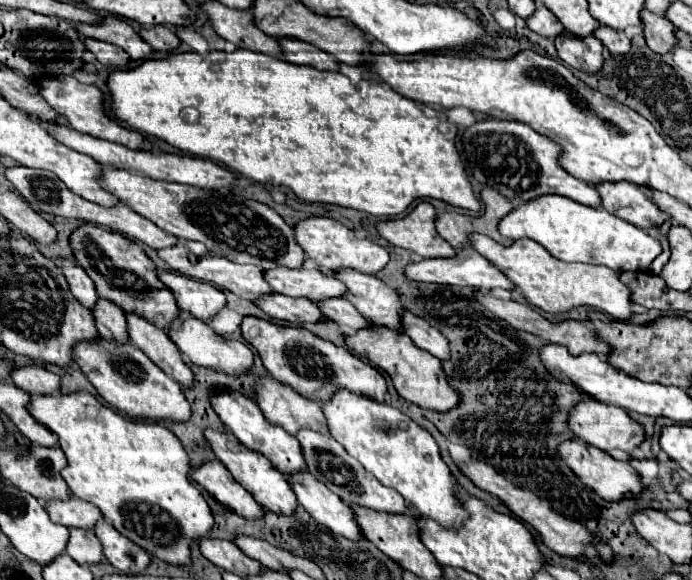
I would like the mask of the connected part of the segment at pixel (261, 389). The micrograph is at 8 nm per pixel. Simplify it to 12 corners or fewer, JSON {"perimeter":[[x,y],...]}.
{"perimeter":[[259,377],[255,401],[291,435],[327,433],[321,405]]}

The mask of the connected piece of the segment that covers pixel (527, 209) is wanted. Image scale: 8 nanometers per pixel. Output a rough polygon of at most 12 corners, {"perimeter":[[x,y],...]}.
{"perimeter":[[543,195],[501,219],[561,261],[647,271],[659,239],[603,207]]}

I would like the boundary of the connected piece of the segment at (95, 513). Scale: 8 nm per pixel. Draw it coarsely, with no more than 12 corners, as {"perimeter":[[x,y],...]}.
{"perimeter":[[77,497],[51,499],[45,509],[55,523],[93,529],[101,511]]}

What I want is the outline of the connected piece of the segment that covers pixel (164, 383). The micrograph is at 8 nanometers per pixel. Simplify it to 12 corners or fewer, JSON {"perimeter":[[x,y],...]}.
{"perimeter":[[97,337],[73,363],[133,419],[191,417],[177,381],[131,341]]}

